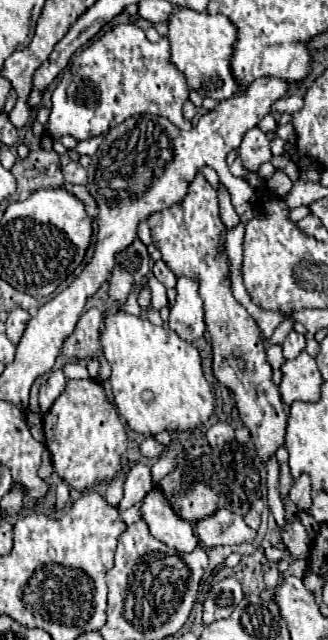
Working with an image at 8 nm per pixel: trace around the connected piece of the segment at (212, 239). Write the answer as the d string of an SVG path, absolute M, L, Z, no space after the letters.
M202 172L188 188L188 196L170 210L162 210L148 218L152 240L162 252L162 260L176 276L196 276L200 282L200 296L206 310L208 340L214 348L214 376L224 384L236 400L240 420L248 426L258 456L266 462L276 448L284 442L286 414L278 394L278 386L272 382L272 368L266 362L266 348L260 340L260 330L254 318L234 300L230 292L230 272L226 254L218 254L218 246L224 244L224 226L218 214L216 190L204 180Z

